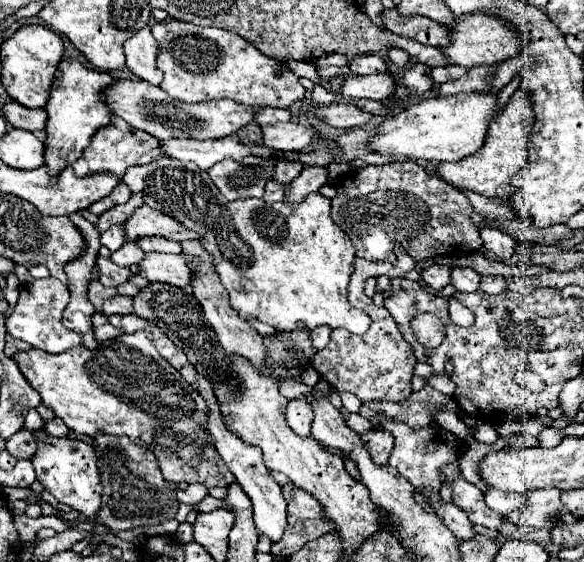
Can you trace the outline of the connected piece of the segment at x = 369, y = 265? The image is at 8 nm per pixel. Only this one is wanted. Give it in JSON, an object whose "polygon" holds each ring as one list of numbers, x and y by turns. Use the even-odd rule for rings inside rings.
{"polygon":[[397,251,397,255,399,255,397,265,383,263,383,261,377,261,377,263,365,261,359,257,355,259,355,263,353,263,355,271,353,271,351,283,349,283,349,303,355,309,361,309,371,317,371,327,363,335,355,335,345,329,335,329,329,345,317,353,315,365,313,365,321,379,329,381,339,393,349,391,349,393,357,395,361,403,371,403,371,401,401,403,413,391,411,377,415,375,415,365,417,365,413,349,407,345,407,341,403,341,391,313,385,307,375,305,373,299,365,295,365,285,367,285,369,277,387,275,389,279,397,279,397,277,405,277,407,271,415,269,417,263,407,253]]}

